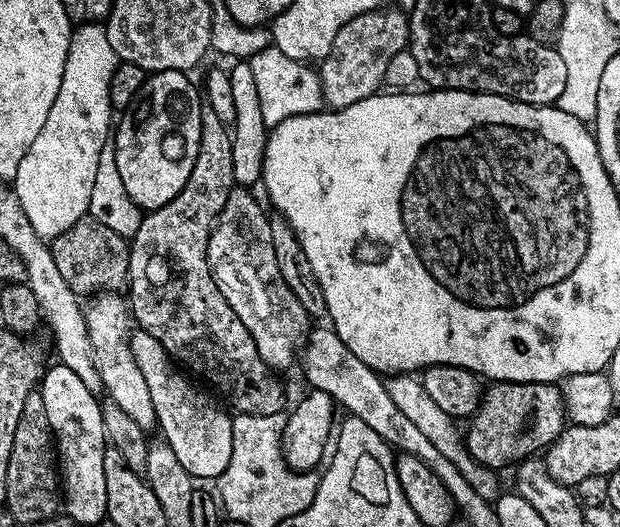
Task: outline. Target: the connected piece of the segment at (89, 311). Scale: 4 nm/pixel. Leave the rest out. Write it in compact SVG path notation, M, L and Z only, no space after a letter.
M105 290L91 295L89 300L90 305L87 303L84 308L86 325L105 395L120 406L138 426L145 430L153 429L158 423L156 406L152 402L152 390L148 390L148 382L144 374L140 374L140 366L136 366L132 343L132 313L127 301L119 293Z

